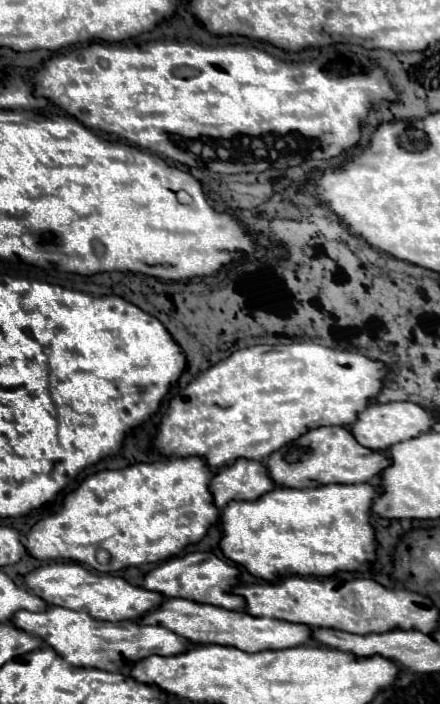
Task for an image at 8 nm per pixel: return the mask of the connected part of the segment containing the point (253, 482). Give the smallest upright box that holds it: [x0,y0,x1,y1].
[210,460,274,510]

